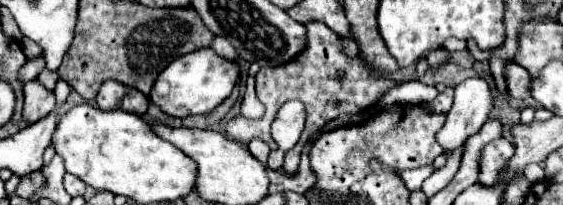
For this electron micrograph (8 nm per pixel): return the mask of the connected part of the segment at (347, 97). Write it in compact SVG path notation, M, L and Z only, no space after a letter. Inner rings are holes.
M311 22L305 28L307 28L307 48L303 50L303 54L297 56L297 60L283 64L283 66L277 66L277 68L259 70L259 74L255 76L257 94L265 106L265 116L261 120L247 120L247 118L239 116L227 124L229 138L233 138L241 144L249 144L251 138L261 138L271 150L277 150L277 144L271 138L271 122L275 120L279 108L285 102L301 100L305 104L305 110L307 110L307 124L305 124L301 140L295 144L295 148L285 152L283 170L287 174L297 172L301 148L305 146L305 142L309 140L309 136L315 130L323 128L327 122L337 120L343 114L355 116L355 114L361 114L361 112L373 108L379 102L379 98L389 88L393 88L397 84L397 80L393 76L385 76L385 74L379 74L379 72L367 68L367 64L359 56L349 58L341 46L341 38L325 24Z

